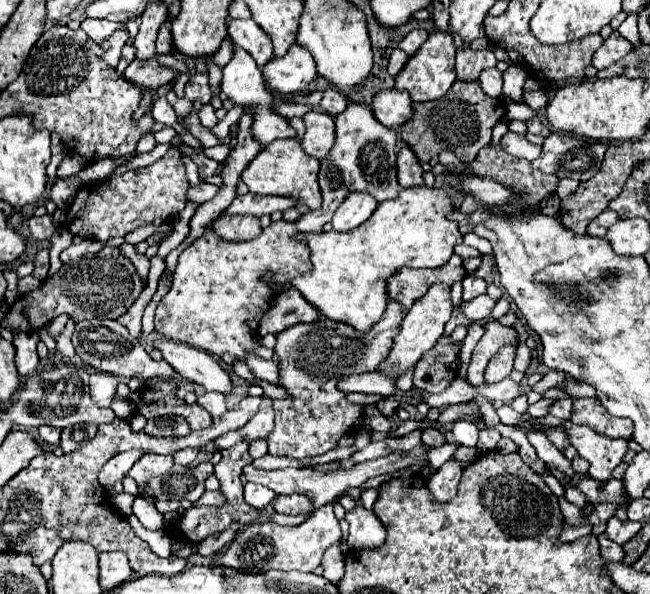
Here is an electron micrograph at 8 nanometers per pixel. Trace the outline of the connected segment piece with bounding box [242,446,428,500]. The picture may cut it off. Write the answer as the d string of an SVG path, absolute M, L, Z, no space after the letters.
M418 446L418 448L410 450L408 454L390 454L390 456L384 456L384 458L376 458L376 460L370 460L370 462L356 464L350 470L336 470L336 472L318 472L314 468L302 468L302 470L298 470L298 468L256 470L254 466L246 466L242 472L244 472L248 482L260 482L260 484L272 488L278 494L298 492L298 494L308 496L310 500L334 500L338 494L344 494L348 488L362 486L368 478L374 478L378 474L390 474L390 472L396 472L396 470L402 470L402 468L408 468L408 466L414 466L414 464L424 464L424 462L428 462L424 458L424 448Z

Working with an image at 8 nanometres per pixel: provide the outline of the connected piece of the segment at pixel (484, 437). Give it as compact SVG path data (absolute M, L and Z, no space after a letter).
M492 428L482 430L482 432L480 432L480 440L478 440L478 450L480 450L480 452L490 452L490 450L496 448L496 442L498 442L498 440L500 440L498 430L492 430Z

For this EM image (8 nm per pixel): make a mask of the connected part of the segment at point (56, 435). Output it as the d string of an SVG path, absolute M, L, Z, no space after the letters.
M40 426L40 438L48 444L58 444L60 440L60 430L58 428L52 428L52 426Z

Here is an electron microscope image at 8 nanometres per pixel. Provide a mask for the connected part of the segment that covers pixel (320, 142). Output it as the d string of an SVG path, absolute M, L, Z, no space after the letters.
M316 110L306 112L302 118L306 124L306 134L302 138L304 152L318 160L326 158L336 140L334 118L326 112L316 112Z

